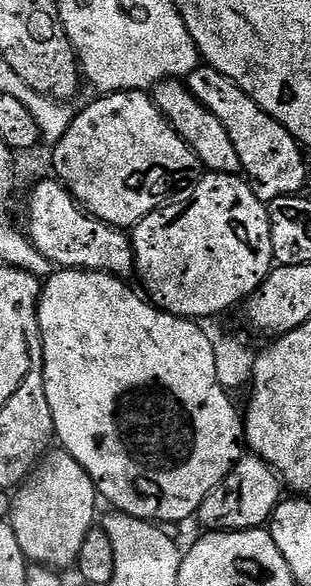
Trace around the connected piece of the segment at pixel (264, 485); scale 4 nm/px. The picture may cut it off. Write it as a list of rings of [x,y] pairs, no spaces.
[[[244,456],[224,476],[224,480],[202,501],[196,515],[206,532],[229,532],[232,530],[261,530],[267,525],[278,503],[283,501],[283,483],[274,469],[264,459]]]

